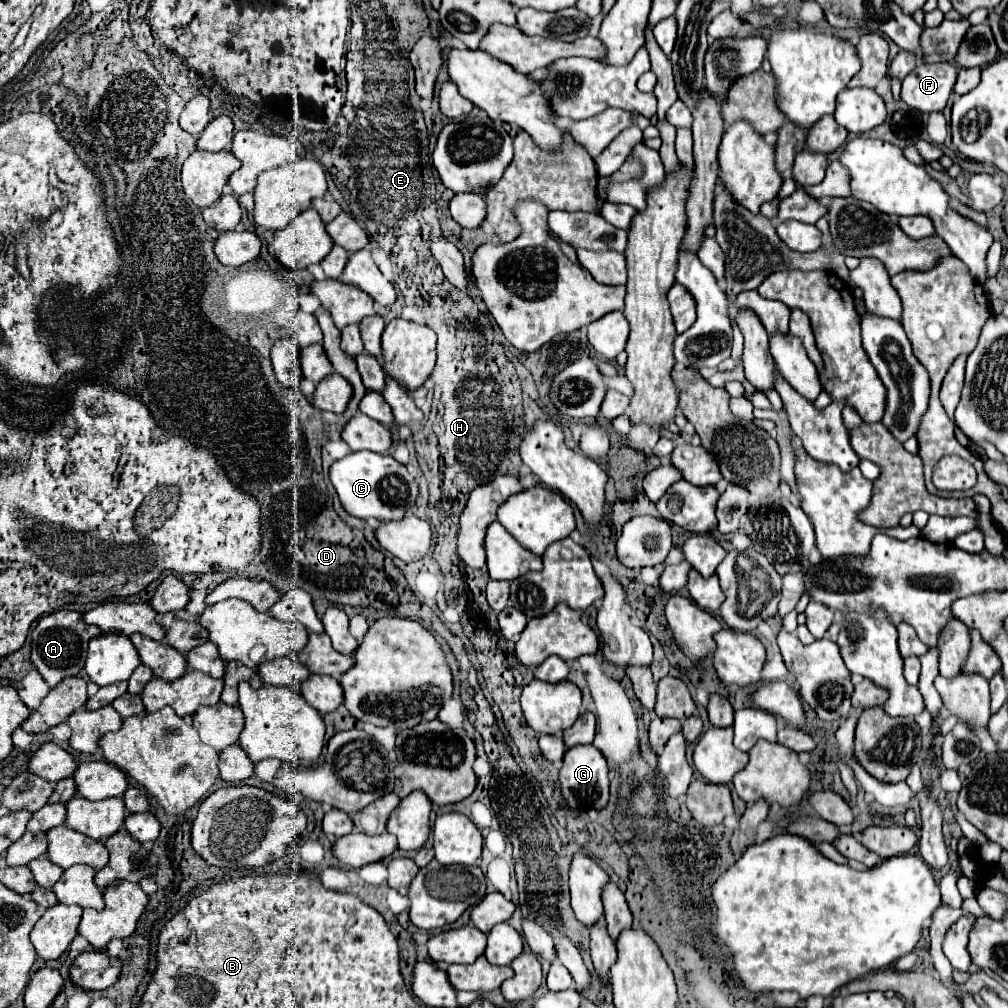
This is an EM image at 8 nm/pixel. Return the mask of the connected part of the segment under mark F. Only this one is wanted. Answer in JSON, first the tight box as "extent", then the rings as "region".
{"extent":[901,63,957,113],"region":[[[919,63],[901,87],[901,99],[923,113],[943,111],[953,85],[957,81],[957,67],[951,63]]]}

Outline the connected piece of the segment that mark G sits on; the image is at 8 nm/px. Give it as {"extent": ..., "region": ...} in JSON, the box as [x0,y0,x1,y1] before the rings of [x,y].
{"extent":[559,745,609,811],"region":[[[575,745],[565,753],[563,767],[559,773],[563,797],[571,809],[585,811],[585,809],[603,809],[609,799],[609,767],[599,749],[593,745]]]}

